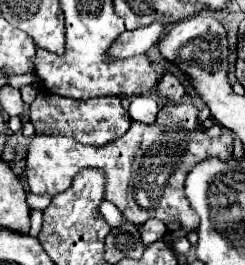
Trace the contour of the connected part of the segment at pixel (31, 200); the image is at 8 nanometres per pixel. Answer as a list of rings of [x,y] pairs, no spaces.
[[[28,192],[28,194],[26,194],[26,202],[28,202],[28,206],[30,206],[32,210],[44,210],[44,208],[50,204],[50,198],[48,198],[48,196],[36,196],[36,194]]]

